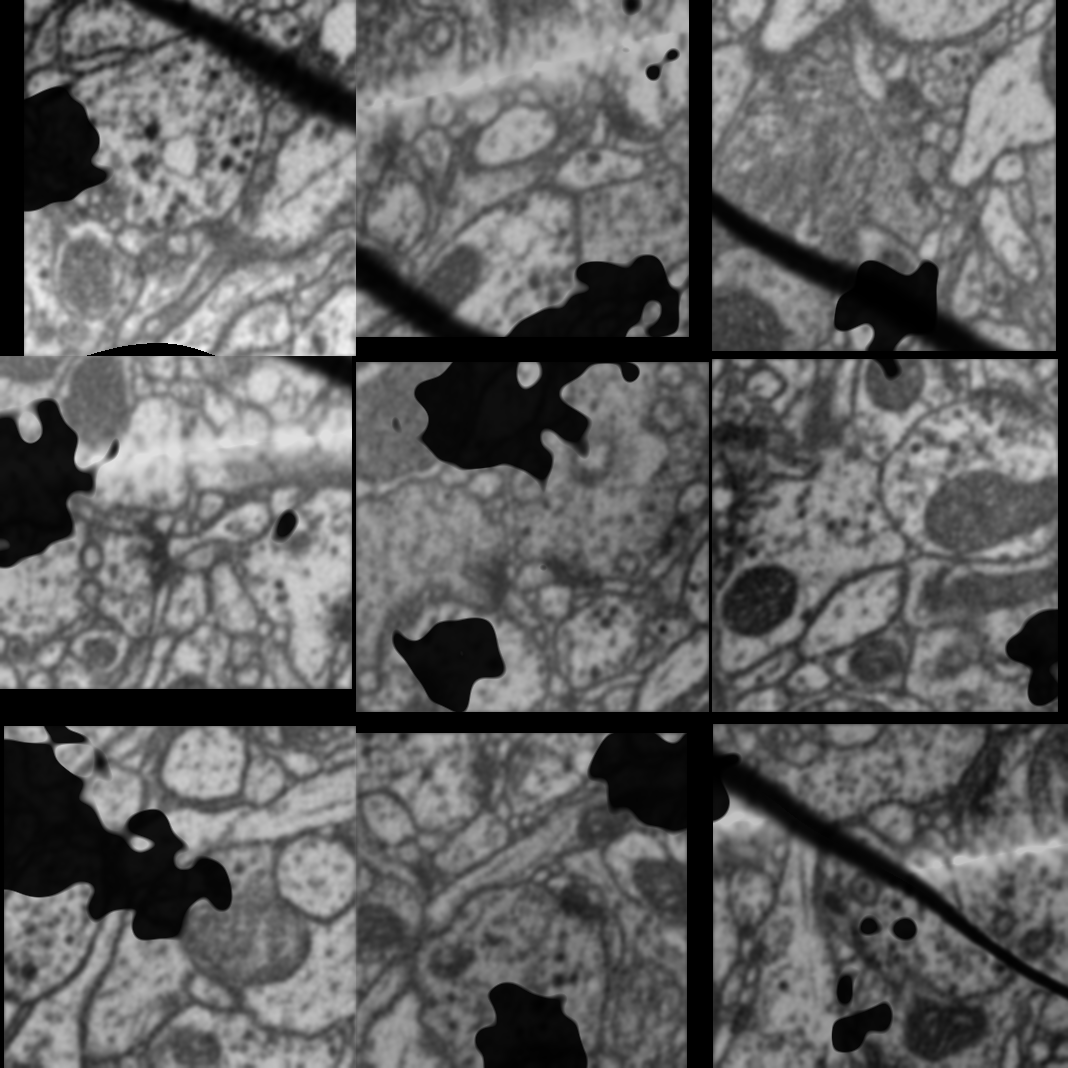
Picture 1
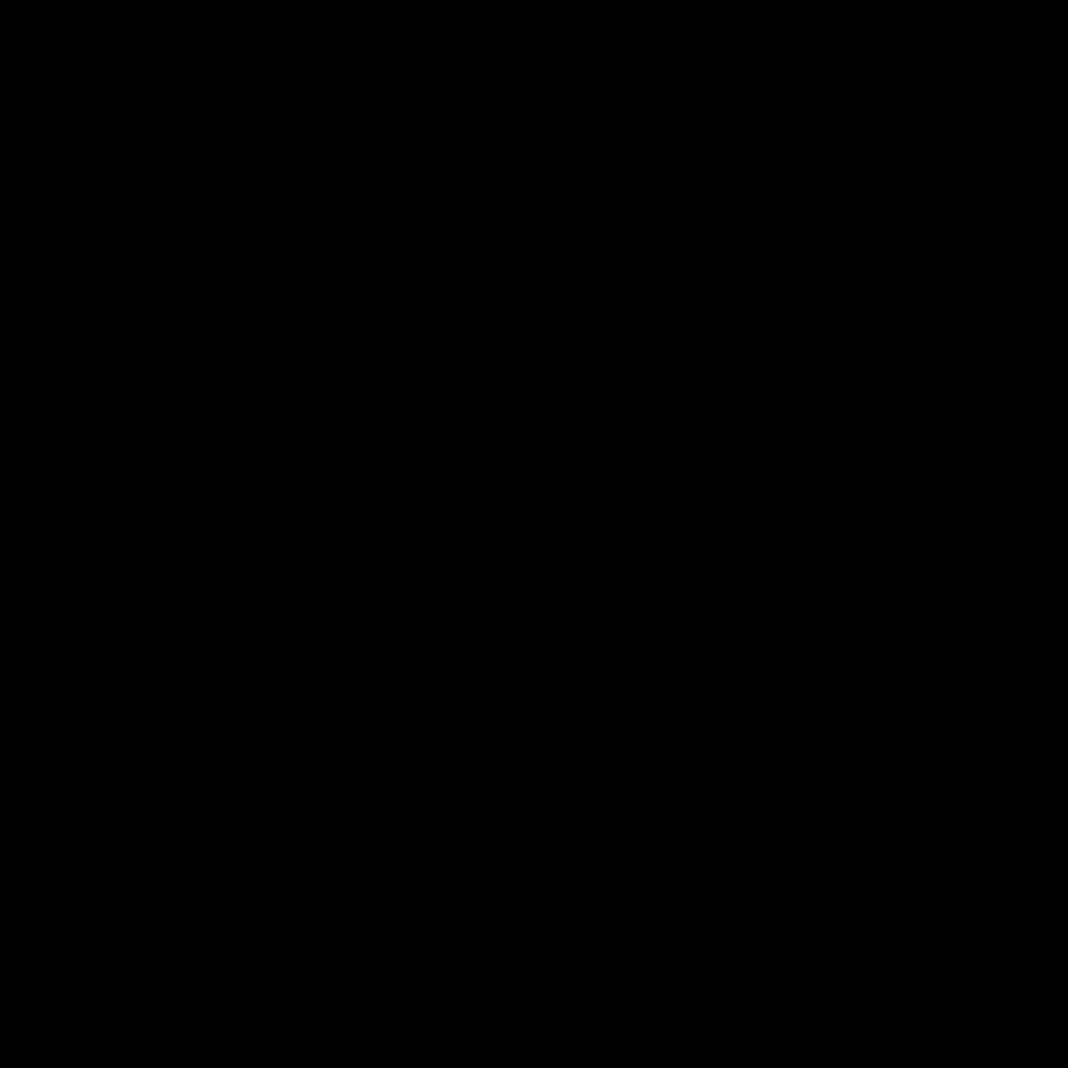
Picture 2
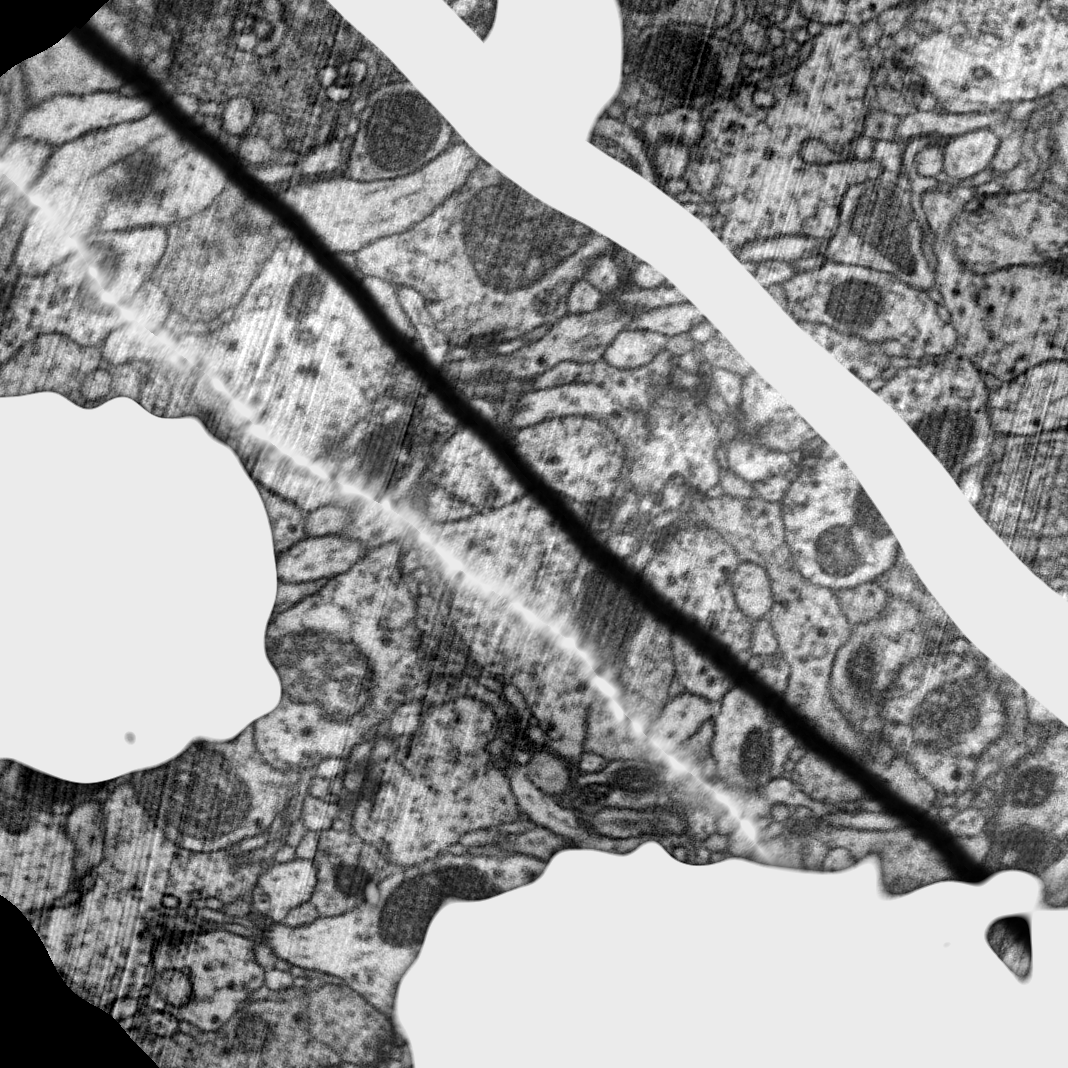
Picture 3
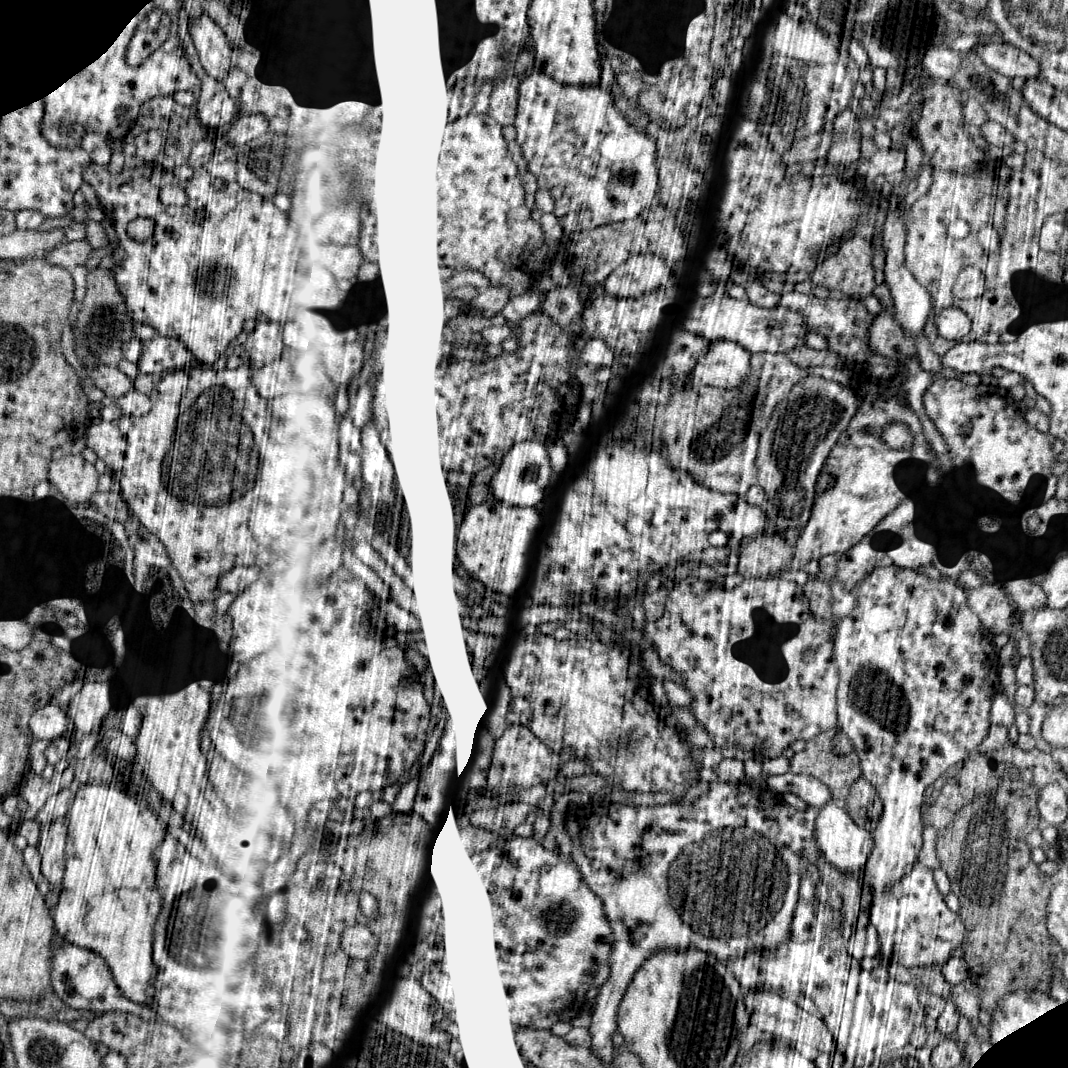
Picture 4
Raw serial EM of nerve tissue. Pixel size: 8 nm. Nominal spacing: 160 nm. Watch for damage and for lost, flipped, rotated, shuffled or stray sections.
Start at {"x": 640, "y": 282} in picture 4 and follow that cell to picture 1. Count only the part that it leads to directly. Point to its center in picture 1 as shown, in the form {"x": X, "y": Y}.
{"x": 387, "y": 819}

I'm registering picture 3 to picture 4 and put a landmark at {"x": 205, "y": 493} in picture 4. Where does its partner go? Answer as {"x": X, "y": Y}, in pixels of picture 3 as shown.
{"x": 483, "y": 242}

